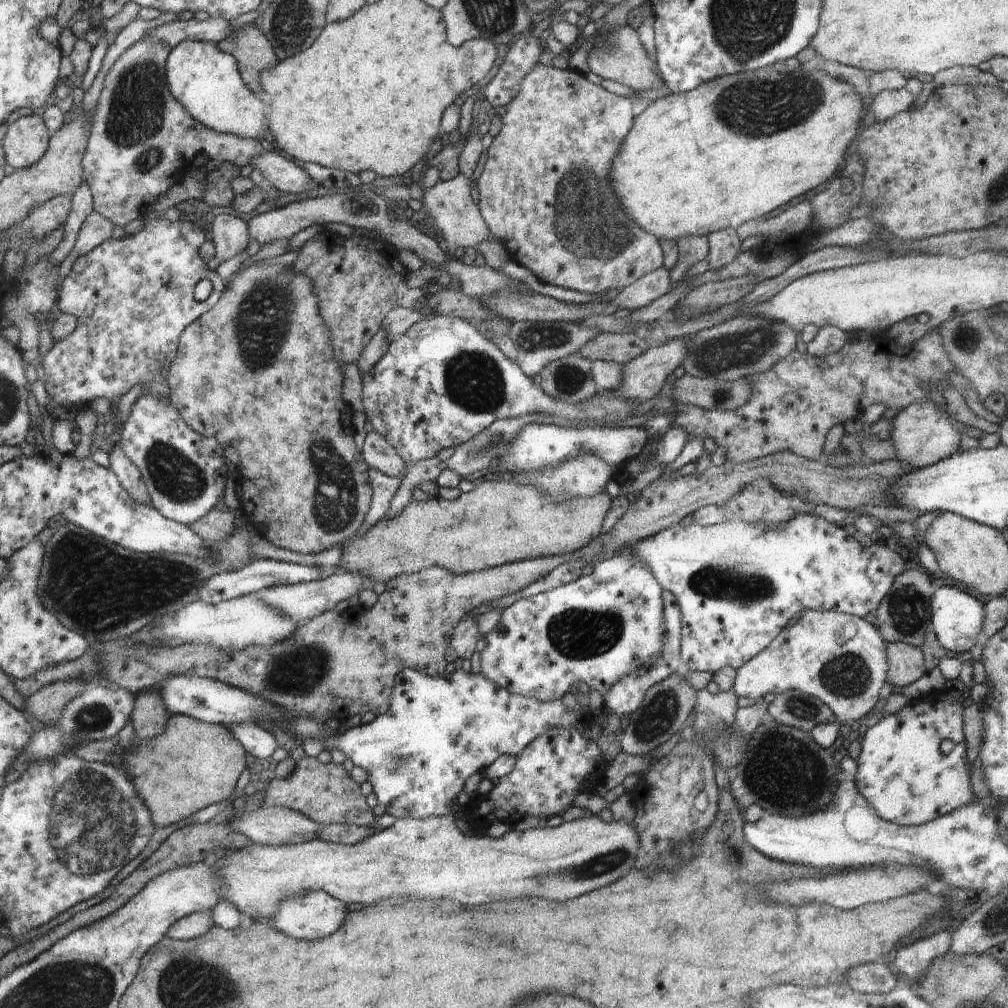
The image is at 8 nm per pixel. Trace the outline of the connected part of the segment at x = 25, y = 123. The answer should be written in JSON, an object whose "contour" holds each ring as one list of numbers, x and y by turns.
{"contour":[[38,114,14,121,2,141,7,160,16,169,25,169,40,162,51,148,54,137,47,120]]}

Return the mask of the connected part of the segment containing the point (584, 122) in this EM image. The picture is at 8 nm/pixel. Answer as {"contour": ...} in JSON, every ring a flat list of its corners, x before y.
{"contour":[[543,60,524,77,519,93,507,104,508,111,503,115,502,128,493,138,490,145,488,159,484,170,477,180,479,187,481,215,488,225,489,231,502,242,510,259,528,268,542,283,562,286,586,292,586,294,611,295,626,289,634,281,640,280,644,275,659,269,663,265,663,247,656,235,644,230,627,210,622,210,620,198,614,194,614,188,610,184,610,174,613,161,621,150,625,138,633,128,634,116,632,115,632,101,625,96,616,96,608,92,599,84,592,84,586,80,584,73,574,69,558,69]]}

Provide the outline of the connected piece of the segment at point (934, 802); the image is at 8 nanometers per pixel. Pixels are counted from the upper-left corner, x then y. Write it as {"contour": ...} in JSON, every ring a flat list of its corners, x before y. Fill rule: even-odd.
{"contour":[[951,688,932,692,922,698,911,699,901,710,885,715,882,720,864,731,861,754,857,759,855,785,864,795,877,814,891,823,923,825,961,806,980,801,971,789,971,770,966,764,966,744,964,744,965,722,962,722,965,708,951,695],[942,740,952,740,954,748,948,755,940,751]]}

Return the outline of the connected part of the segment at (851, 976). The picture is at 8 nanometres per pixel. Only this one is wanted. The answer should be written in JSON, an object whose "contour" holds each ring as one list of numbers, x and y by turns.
{"contour":[[878,962,853,966,848,969,845,978,844,985,861,993,884,994,898,984,890,968]]}

